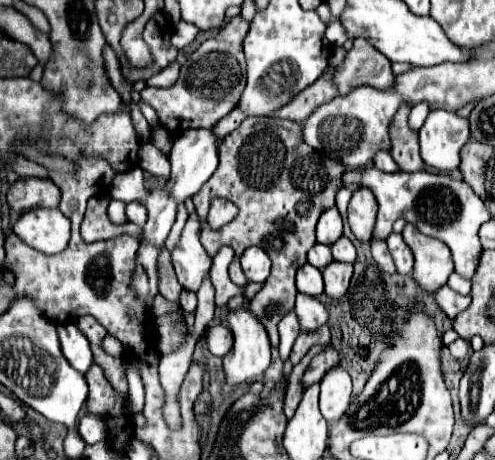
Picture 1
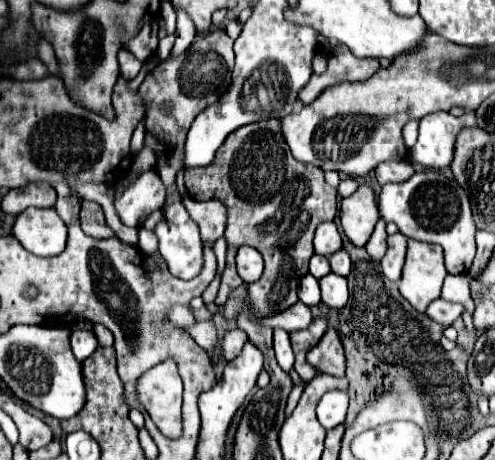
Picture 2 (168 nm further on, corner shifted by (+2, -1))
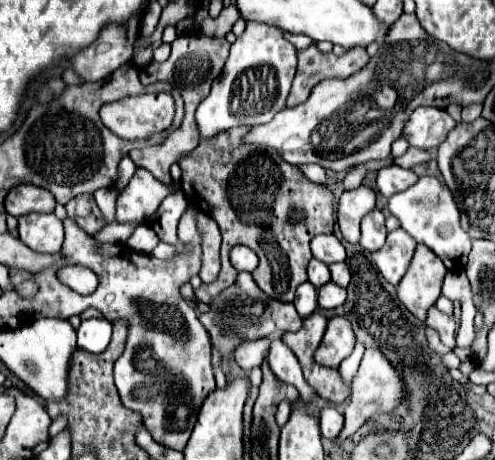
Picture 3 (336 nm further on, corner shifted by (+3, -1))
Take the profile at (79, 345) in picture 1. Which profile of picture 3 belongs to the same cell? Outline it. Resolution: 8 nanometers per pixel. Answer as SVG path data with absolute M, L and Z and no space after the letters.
M85 319L77 329L77 345L89 353L103 353L111 339L111 323L107 319Z

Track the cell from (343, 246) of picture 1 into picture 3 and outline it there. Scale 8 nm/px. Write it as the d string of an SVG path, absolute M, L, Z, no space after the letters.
M333 263L333 265L329 265L329 271L331 271L331 281L335 281L341 287L349 285L351 275L349 275L347 263Z

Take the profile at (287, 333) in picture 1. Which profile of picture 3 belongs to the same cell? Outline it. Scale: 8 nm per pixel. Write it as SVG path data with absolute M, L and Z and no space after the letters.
M281 337L271 341L271 349L269 349L267 359L269 359L271 371L275 373L275 377L279 381L295 385L305 403L311 403L317 397L317 393L305 383L303 373L301 373L301 365L299 365L295 353L281 341Z

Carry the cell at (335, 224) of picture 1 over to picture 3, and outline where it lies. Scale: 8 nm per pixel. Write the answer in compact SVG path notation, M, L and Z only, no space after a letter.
M331 233L331 235L317 235L311 241L311 251L313 257L317 257L323 263L337 263L337 261L345 261L345 247L341 245L341 241Z

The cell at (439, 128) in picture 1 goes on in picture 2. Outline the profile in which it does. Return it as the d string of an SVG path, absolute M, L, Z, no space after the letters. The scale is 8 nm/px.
M444 111L428 113L420 119L420 135L418 143L410 151L410 159L424 167L442 169L452 163L454 157L454 141L460 129L472 127L474 113L464 117L454 117Z

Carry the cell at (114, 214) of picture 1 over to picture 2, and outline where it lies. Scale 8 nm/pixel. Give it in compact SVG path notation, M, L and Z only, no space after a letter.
M156 171L142 173L132 187L116 197L116 211L124 225L138 227L152 211L162 209L166 187Z

